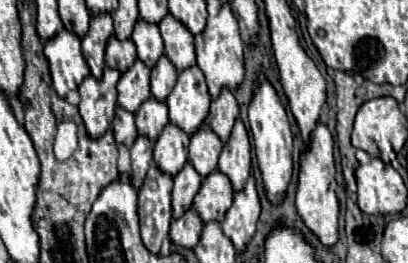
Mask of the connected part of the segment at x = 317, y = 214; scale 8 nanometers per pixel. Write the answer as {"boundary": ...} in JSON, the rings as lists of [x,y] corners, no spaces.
{"boundary":[[[318,122],[312,134],[312,146],[302,154],[300,160],[300,178],[296,192],[296,210],[304,224],[318,236],[324,246],[334,246],[338,242],[338,198],[336,198],[336,166],[334,166],[334,142],[326,124]]]}

